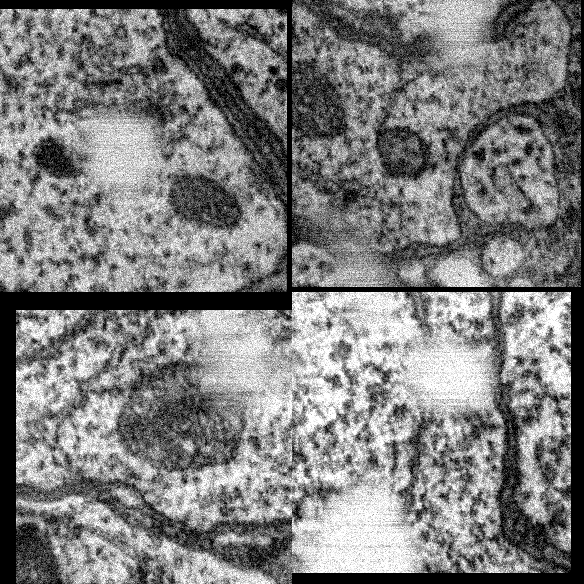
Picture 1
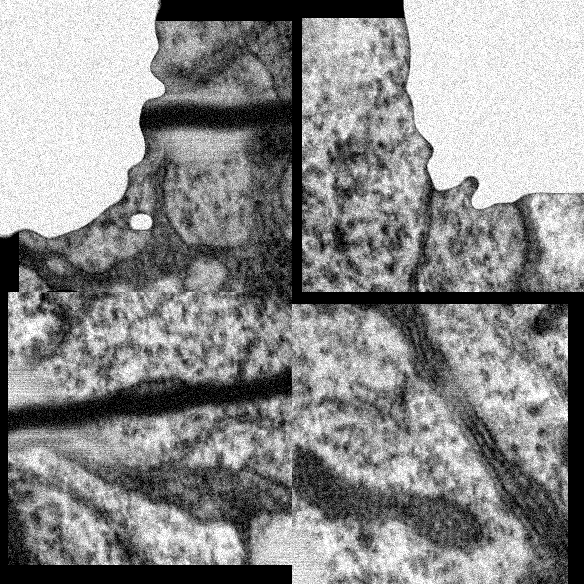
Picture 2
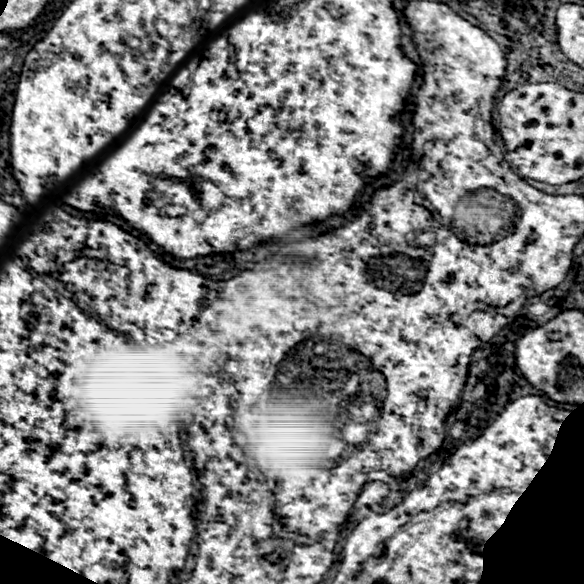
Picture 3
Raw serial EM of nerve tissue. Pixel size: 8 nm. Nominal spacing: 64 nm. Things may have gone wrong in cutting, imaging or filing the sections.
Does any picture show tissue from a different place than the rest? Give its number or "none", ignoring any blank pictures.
none

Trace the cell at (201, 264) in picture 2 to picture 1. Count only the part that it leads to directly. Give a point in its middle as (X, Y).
(503, 256)

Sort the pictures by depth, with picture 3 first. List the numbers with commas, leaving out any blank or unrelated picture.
3, 1, 2

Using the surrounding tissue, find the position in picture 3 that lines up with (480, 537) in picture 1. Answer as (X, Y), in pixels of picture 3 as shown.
(208, 301)

